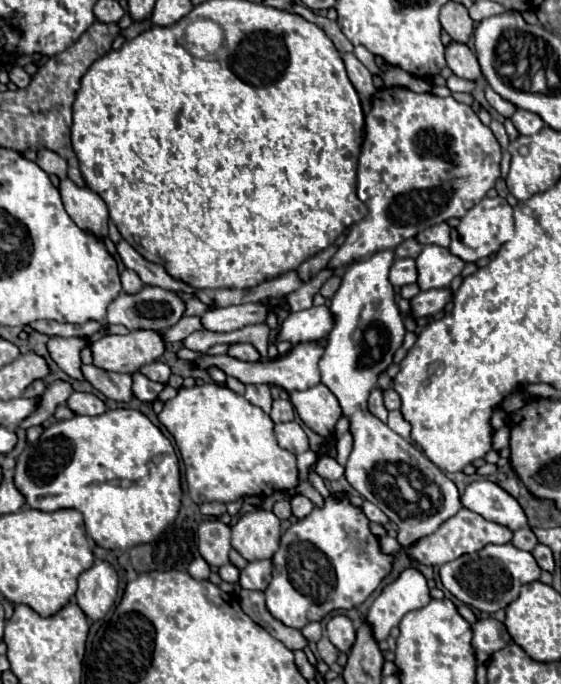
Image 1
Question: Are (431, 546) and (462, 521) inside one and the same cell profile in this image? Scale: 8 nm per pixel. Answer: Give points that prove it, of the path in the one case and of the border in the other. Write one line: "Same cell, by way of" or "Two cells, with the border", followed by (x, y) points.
Same cell, by way of (444, 529)

